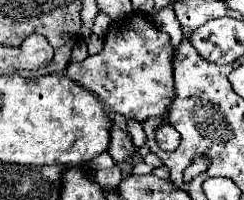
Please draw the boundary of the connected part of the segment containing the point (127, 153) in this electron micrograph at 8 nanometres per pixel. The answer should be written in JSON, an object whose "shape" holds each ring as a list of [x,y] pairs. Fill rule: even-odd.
{"shape":[[[112,127],[112,139],[110,139],[108,153],[112,155],[116,163],[126,163],[126,161],[132,161],[132,157],[136,155],[136,147],[130,135],[126,135],[120,127]]]}

